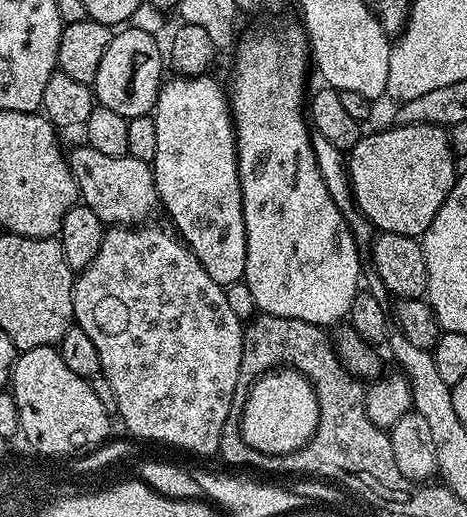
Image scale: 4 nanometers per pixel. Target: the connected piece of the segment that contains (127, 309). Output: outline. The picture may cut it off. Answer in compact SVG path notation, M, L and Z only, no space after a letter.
M113 225L108 228L103 237L103 245L99 245L99 253L95 253L95 261L87 265L73 280L73 318L76 326L91 337L95 350L99 352L101 375L111 381L111 389L115 389L117 402L116 414L121 415L125 427L133 435L141 439L154 439L157 443L170 443L173 447L182 447L185 451L194 451L197 455L216 456L220 449L220 431L223 423L229 421L229 410L233 403L236 381L239 378L240 359L243 357L245 333L243 322L237 316L233 303L228 299L226 288L220 287L211 277L207 277L207 269L195 257L190 247L172 230L164 231L153 225Z

